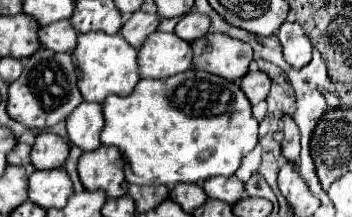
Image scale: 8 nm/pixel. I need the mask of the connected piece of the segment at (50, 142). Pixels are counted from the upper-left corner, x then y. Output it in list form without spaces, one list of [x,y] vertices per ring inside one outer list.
[[[40,132],[36,136],[36,142],[32,146],[32,164],[38,170],[50,170],[50,168],[62,168],[70,152],[70,144],[54,134],[54,132]]]

